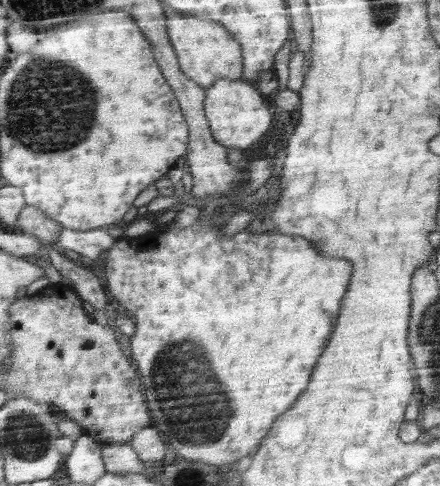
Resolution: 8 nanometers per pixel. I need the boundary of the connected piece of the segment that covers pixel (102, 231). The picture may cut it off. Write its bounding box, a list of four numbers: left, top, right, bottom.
[56,226,117,260]

